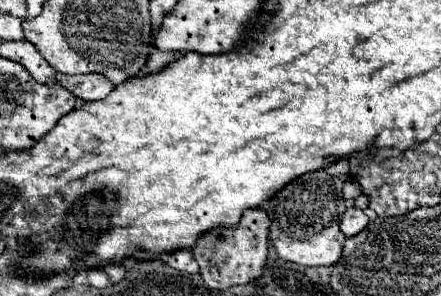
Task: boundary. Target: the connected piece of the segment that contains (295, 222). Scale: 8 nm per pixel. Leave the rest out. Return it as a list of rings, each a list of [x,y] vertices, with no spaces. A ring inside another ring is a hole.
[[[325,170],[307,172],[307,174],[291,180],[287,186],[283,186],[273,198],[269,198],[263,204],[263,208],[267,210],[267,214],[271,218],[269,238],[281,260],[293,262],[299,266],[331,266],[341,260],[345,236],[339,228],[339,218],[347,208],[345,208],[345,198],[343,198],[343,180],[339,176],[331,176]]]

